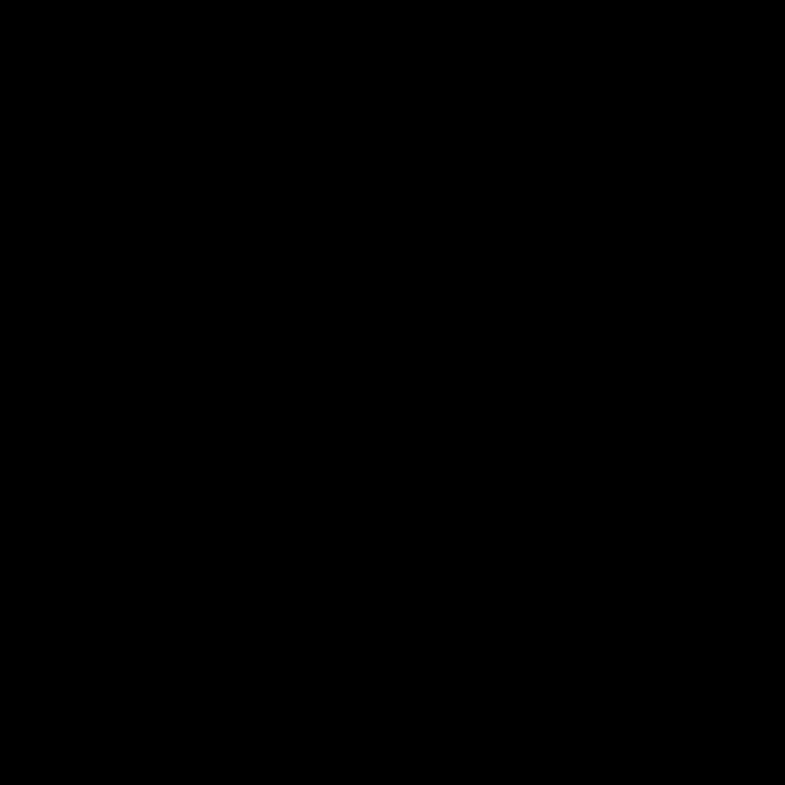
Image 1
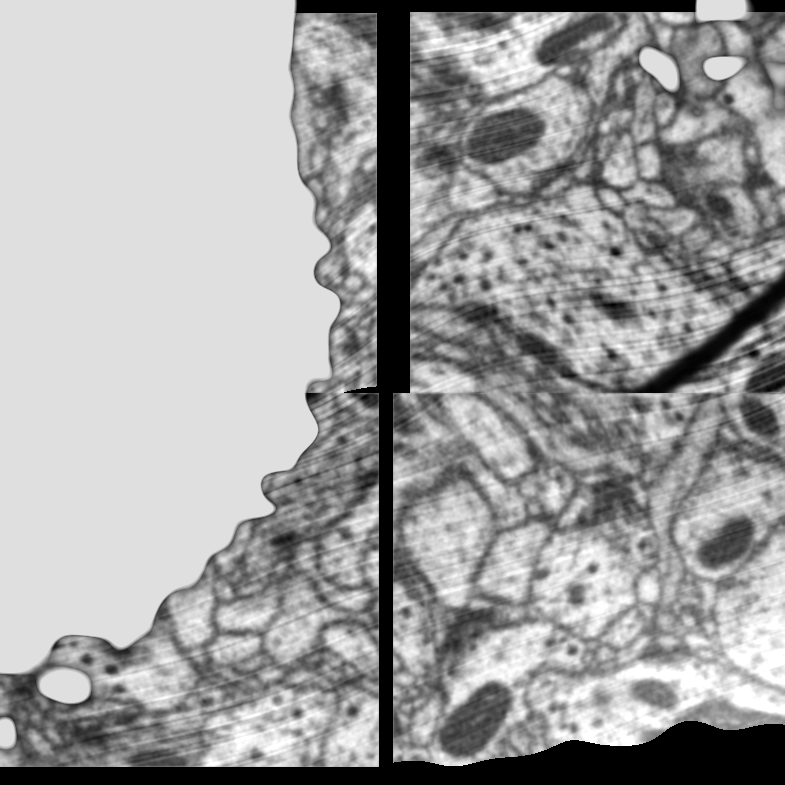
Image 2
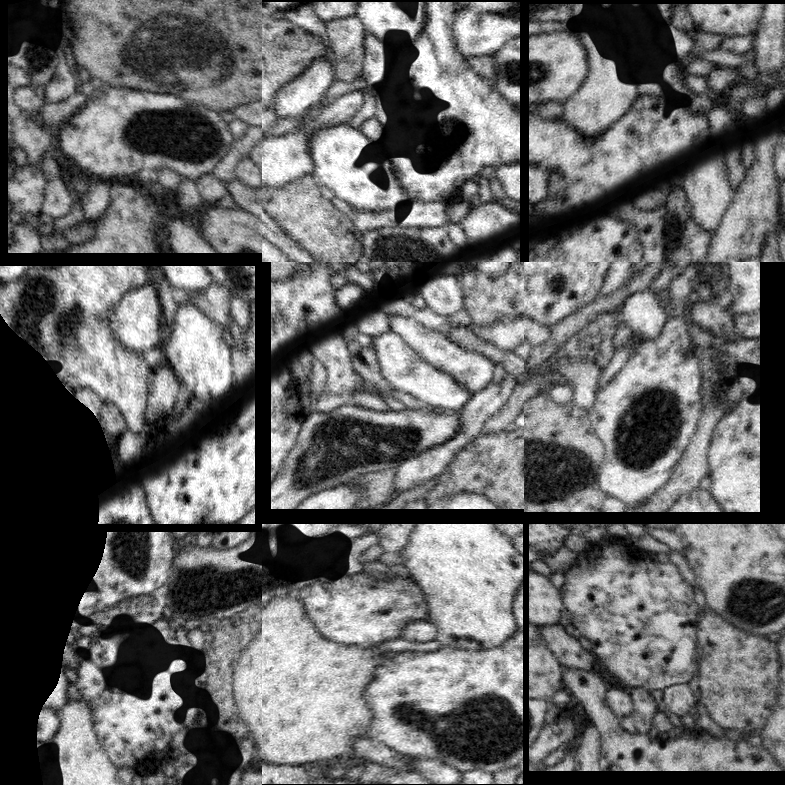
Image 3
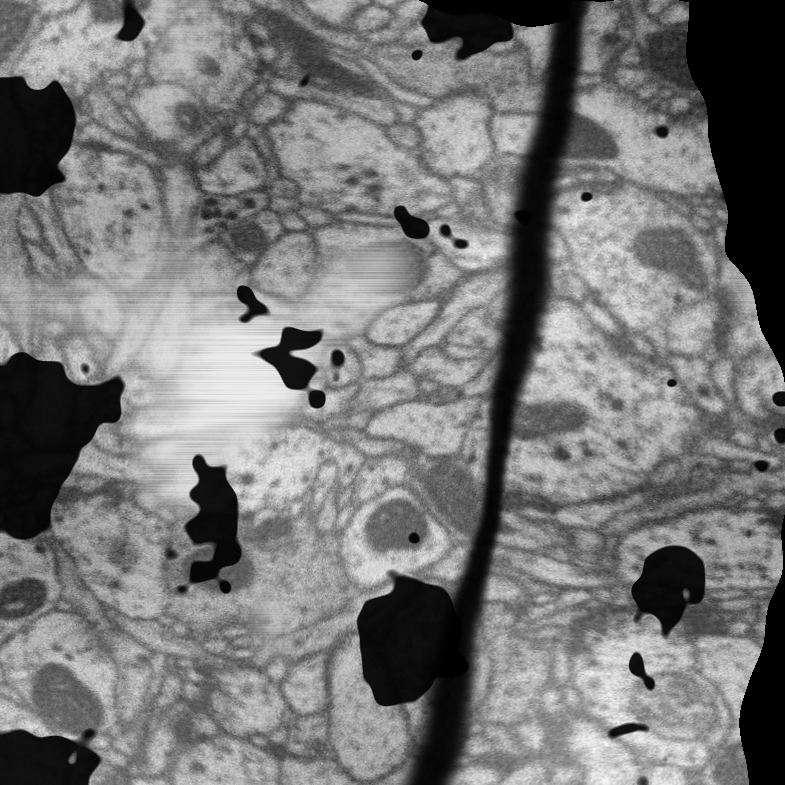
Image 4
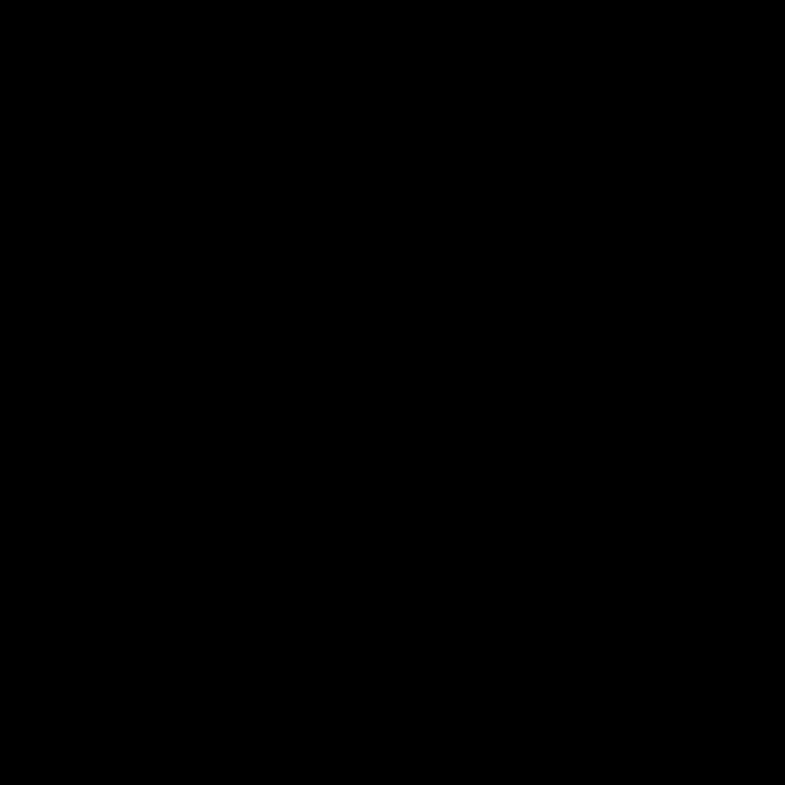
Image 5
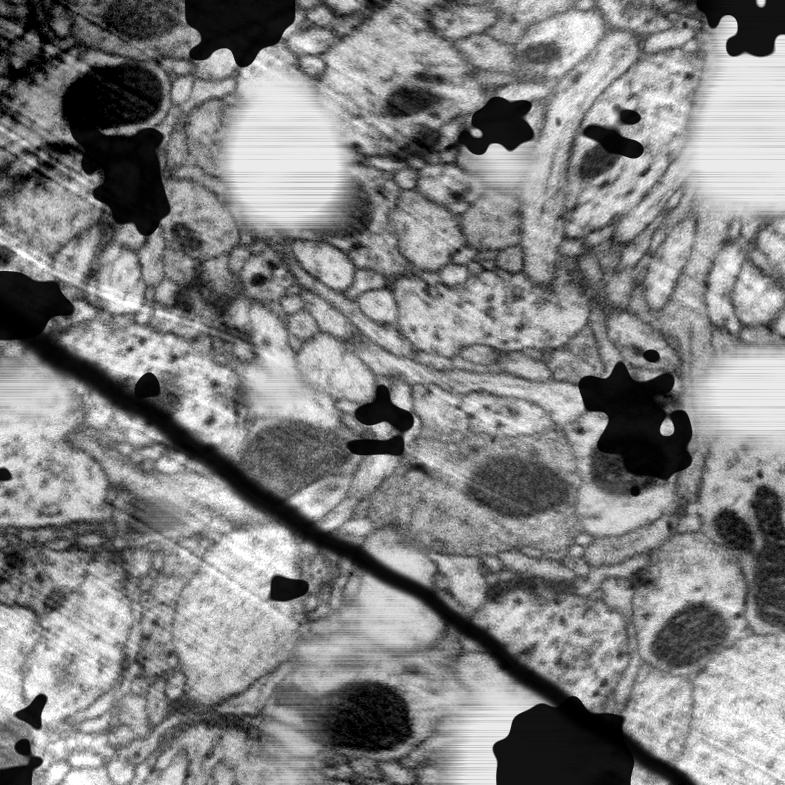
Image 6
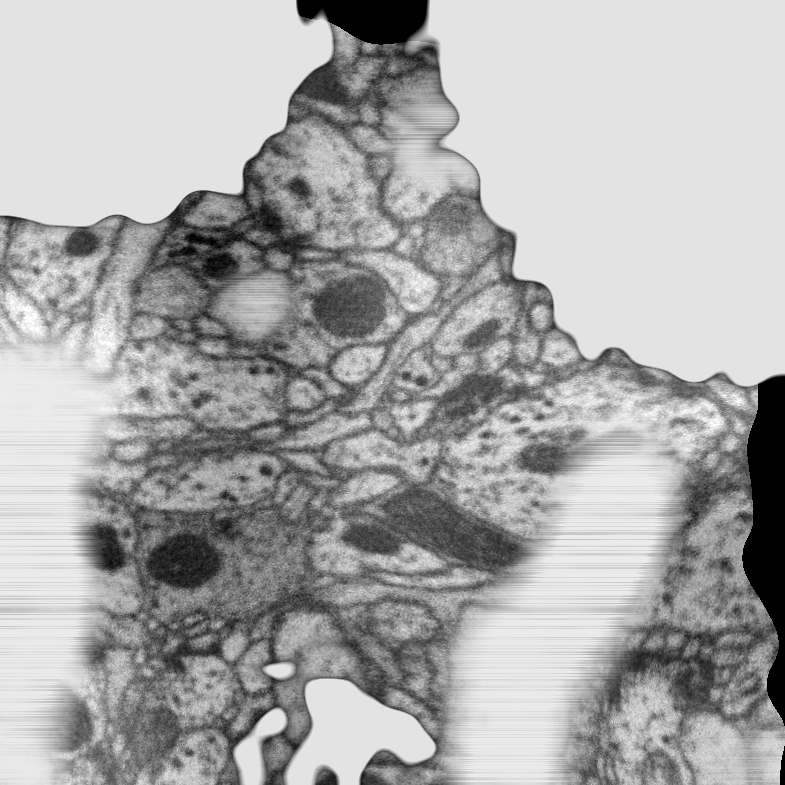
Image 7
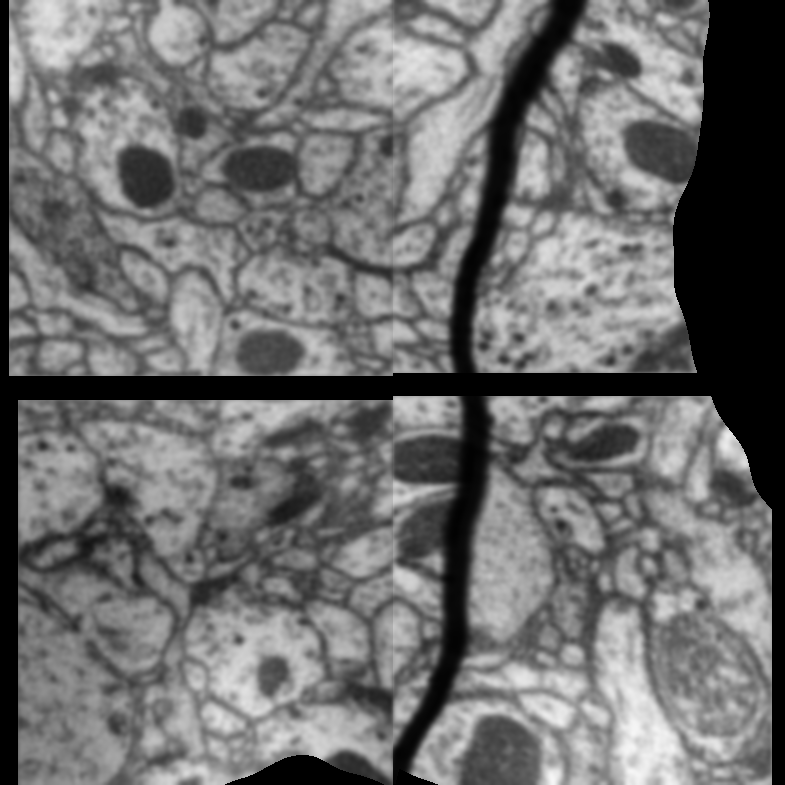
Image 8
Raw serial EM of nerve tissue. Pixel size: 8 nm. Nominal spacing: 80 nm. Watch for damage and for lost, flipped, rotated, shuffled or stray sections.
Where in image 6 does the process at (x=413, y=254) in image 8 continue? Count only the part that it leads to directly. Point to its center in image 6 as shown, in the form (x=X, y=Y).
(x=326, y=264)

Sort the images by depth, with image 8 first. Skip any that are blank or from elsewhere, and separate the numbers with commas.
8, 2, 4, 7, 6, 3

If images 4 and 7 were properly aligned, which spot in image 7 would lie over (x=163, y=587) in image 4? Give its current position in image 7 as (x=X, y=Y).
(x=139, y=586)

